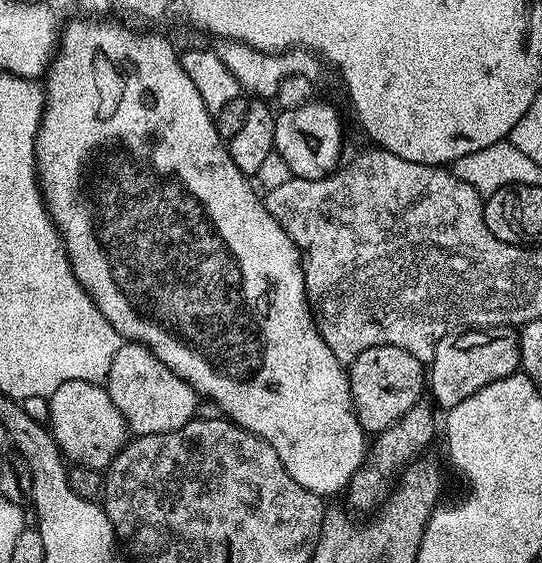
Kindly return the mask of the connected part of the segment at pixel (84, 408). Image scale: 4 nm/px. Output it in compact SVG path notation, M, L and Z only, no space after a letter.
M83 380L66 382L64 386L56 386L56 390L48 398L48 404L49 430L54 435L63 457L75 465L105 470L128 442L128 427L124 414L116 410L116 402L112 402L102 384Z

